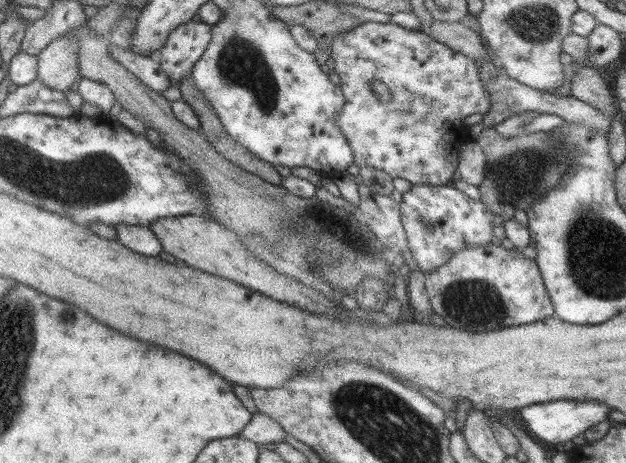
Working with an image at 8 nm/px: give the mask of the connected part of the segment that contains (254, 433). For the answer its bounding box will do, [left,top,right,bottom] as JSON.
[239,410,285,445]

